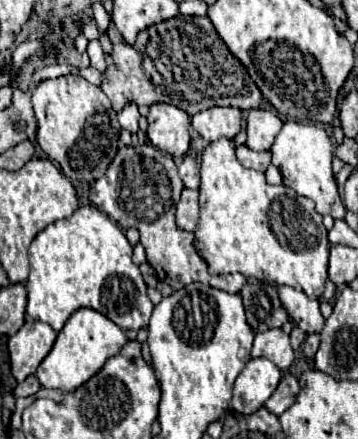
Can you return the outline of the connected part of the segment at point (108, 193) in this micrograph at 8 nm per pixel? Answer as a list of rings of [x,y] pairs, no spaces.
[[[151,144],[119,146],[107,172],[91,184],[89,200],[101,212],[113,218],[121,228],[139,230],[141,244],[147,252],[147,262],[155,268],[155,274],[161,282],[169,284],[175,290],[185,288],[191,282],[201,282],[225,292],[239,292],[247,278],[243,274],[211,276],[203,258],[193,248],[195,236],[175,226],[173,188],[183,190],[183,182],[177,174],[173,158],[167,152],[157,150]]]

